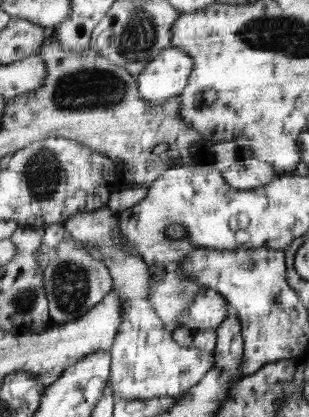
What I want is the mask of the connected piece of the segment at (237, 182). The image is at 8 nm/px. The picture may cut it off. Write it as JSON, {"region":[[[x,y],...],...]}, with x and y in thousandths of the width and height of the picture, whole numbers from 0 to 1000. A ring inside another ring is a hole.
{"region":[[[799,367],[767,381],[761,396],[728,405],[722,415],[725,429],[738,434],[741,446],[767,456],[812,456],[825,453],[825,448],[851,448],[851,444],[867,444],[900,422],[874,391],[822,379]]]}

